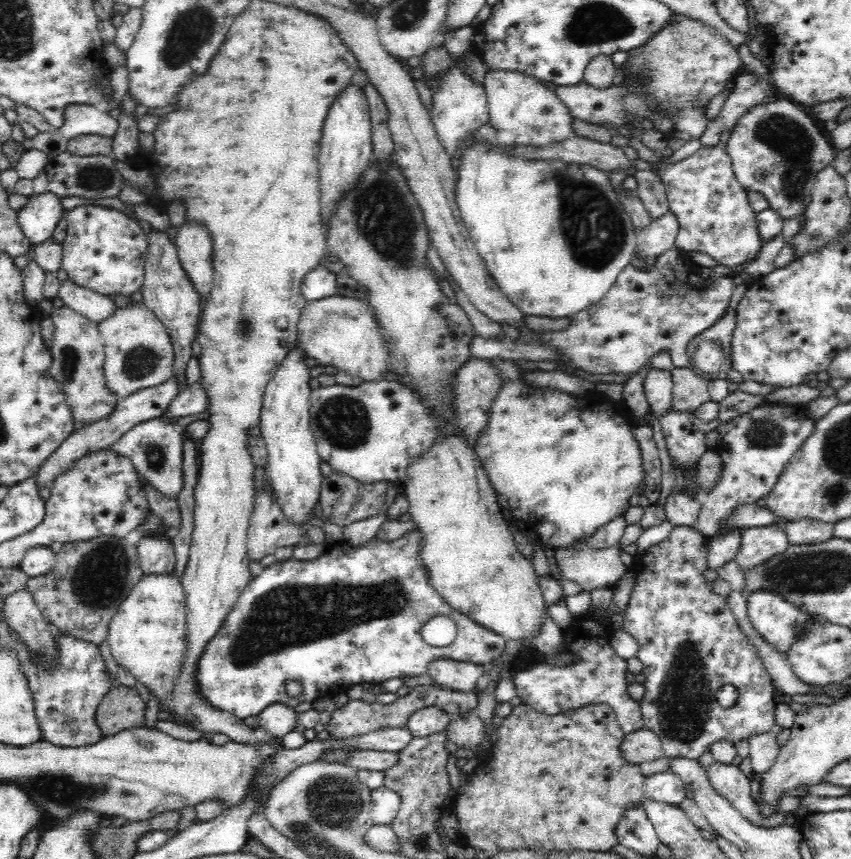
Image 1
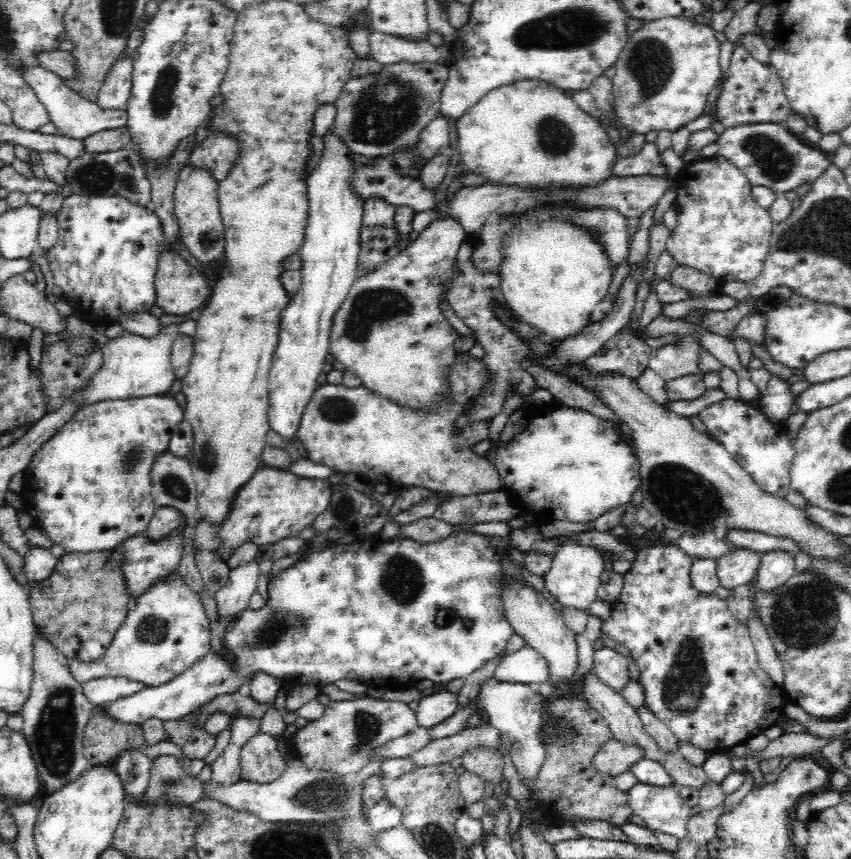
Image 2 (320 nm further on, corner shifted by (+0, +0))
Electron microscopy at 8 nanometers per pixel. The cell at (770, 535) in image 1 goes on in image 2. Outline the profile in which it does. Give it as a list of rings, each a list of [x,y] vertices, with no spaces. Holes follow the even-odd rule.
[[[737,549],[722,558],[715,560],[717,578],[720,587],[728,589],[751,584],[756,578],[756,571],[760,565],[760,554],[752,550]]]

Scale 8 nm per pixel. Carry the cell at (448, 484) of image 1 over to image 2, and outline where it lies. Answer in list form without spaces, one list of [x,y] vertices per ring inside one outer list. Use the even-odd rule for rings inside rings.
[[[510,582],[504,583],[503,598],[506,620],[512,625],[514,633],[522,636],[527,646],[539,652],[548,665],[548,681],[558,690],[558,694],[555,693],[552,699],[578,696],[574,688],[576,682],[574,675],[579,661],[576,635],[570,631],[561,614],[554,610],[550,601],[542,593],[532,590],[529,585],[512,584],[510,586]]]

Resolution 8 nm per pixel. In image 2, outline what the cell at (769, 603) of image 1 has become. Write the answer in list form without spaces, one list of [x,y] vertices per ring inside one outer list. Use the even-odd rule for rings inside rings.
[[[782,550],[762,553],[754,584],[769,592],[785,584],[796,573],[794,554]]]

